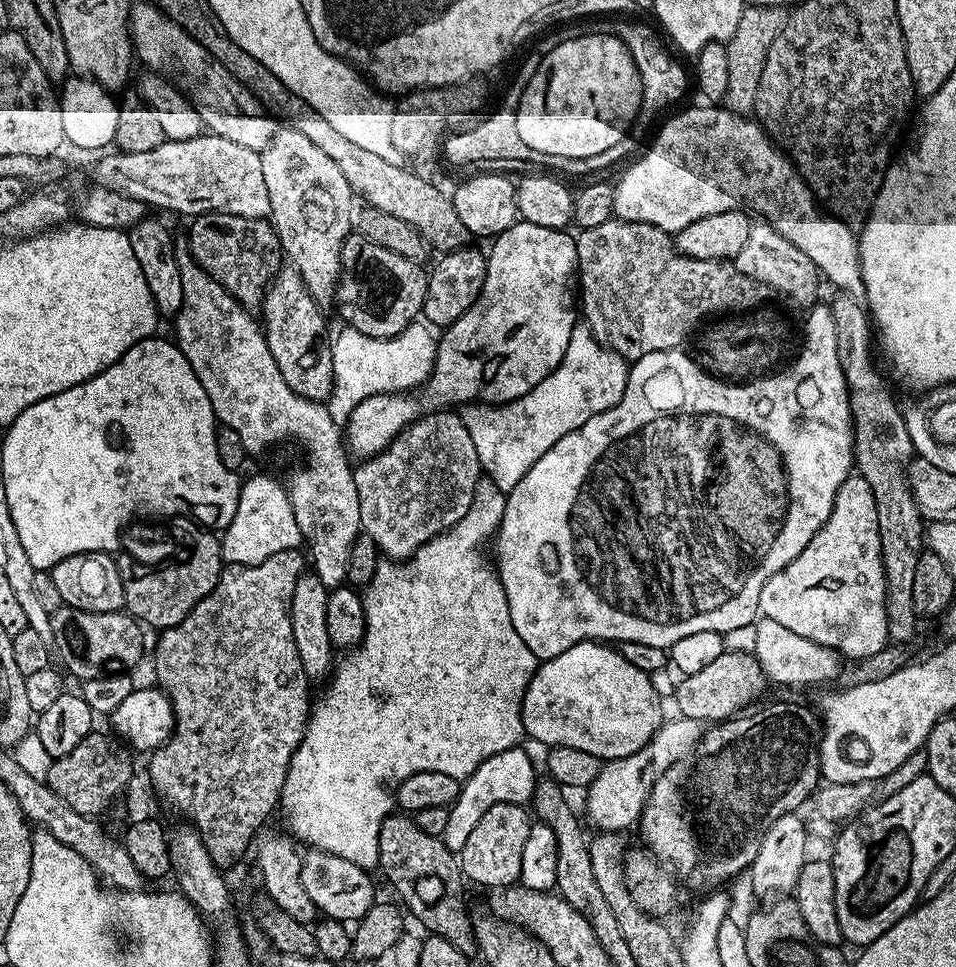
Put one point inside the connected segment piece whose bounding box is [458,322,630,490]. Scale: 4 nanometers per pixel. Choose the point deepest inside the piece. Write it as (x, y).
(591, 378)

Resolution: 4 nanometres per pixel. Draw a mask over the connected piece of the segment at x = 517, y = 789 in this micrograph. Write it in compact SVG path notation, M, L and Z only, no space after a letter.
M517 746L486 758L486 762L482 762L482 766L478 766L478 770L474 770L474 774L467 776L461 783L458 798L448 809L446 830L442 837L444 845L449 850L458 854L462 850L462 846L466 846L466 838L470 838L470 830L474 830L474 826L478 826L482 814L486 814L486 810L490 810L490 806L527 805L531 801L538 773L536 773L535 766L532 765L531 758L522 749L523 747Z

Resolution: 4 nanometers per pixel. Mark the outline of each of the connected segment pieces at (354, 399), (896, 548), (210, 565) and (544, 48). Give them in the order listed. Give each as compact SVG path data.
M427 323L411 324L394 338L370 338L358 330L344 326L332 340L334 358L334 386L326 401L330 418L338 425L347 425L352 411L371 396L387 392L416 390L432 375L436 362L437 337Z
M837 291L835 295L830 300L830 307L834 314L834 334L838 334L838 362L842 364L842 374L848 383L848 401L852 407L854 468L872 487L876 503L880 557L887 582L889 639L895 643L904 642L913 636L918 624L912 602L912 585L920 553L926 548L926 521L920 515L906 479L906 462L913 459L914 449L910 430L906 430L904 412L896 405L883 378L876 373L876 366L868 353L870 317L865 307L848 292Z
M204 530L201 533L193 542L185 560L177 559L151 568L139 564L127 554L119 557L122 587L125 591L124 608L141 625L155 630L178 626L178 622L182 622L182 618L186 618L186 614L190 614L190 610L194 610L194 606L198 606L198 602L202 602L202 598L214 590L220 570L225 567L224 555L220 552L220 540L212 537L215 535L211 531Z
M572 24L569 28L562 29L561 32L552 32L549 36L542 37L525 54L524 61L521 62L520 69L517 70L516 77L513 78L512 85L509 86L508 93L504 96L504 105L497 112L490 113L481 124L476 124L473 128L466 129L465 132L454 133L444 144L445 158L452 164L480 164L483 160L525 160L528 164L541 164L544 167L541 169L551 170L556 174L569 172L572 176L588 176L591 172L596 172L599 168L608 168L611 164L618 163L623 156L630 155L636 148L631 135L624 136L622 142L610 146L610 150L602 150L602 154L594 154L591 158L558 158L558 154L542 154L542 150L530 150L530 146L526 146L526 142L522 142L522 138L518 138L516 111L530 78L534 78L534 70L538 70L542 58L546 54L550 54L550 50L554 50L554 46L558 46L564 40L581 35L581 32L582 28Z

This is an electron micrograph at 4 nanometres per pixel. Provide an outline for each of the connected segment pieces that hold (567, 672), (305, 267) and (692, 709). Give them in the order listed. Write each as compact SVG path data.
M584 640L570 646L570 650L543 661L530 678L520 715L525 737L553 748L574 746L574 750L586 750L586 754L594 754L601 762L626 758L647 746L662 723L652 680L649 673L631 665L620 650L607 643Z
M287 126L281 127L276 133L275 140L264 147L260 153L260 161L262 162L262 175L266 182L266 194L270 194L270 223L275 228L278 238L280 239L280 251L285 257L290 259L291 267L298 270L298 274L306 282L306 286L310 290L310 294L316 299L317 304L321 306L331 305L336 295L336 285L340 278L340 255L342 254L342 246L344 239L353 231L354 215L352 216L352 200L354 194L350 190L350 182L346 182L342 170L338 166L338 162L334 162L334 158L328 157L324 151L318 150L318 146L314 146L314 142L310 142L310 138L306 138L306 134L298 134L298 130Z
M725 650L714 662L696 674L684 676L676 688L676 708L685 720L722 722L741 713L746 704L752 704L764 692L766 677L755 655L750 652Z

